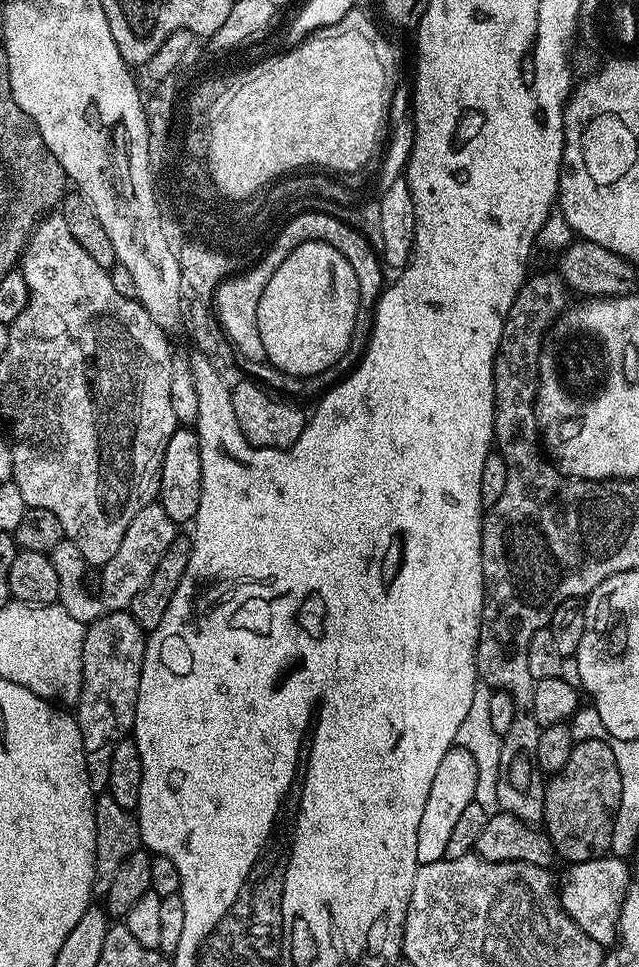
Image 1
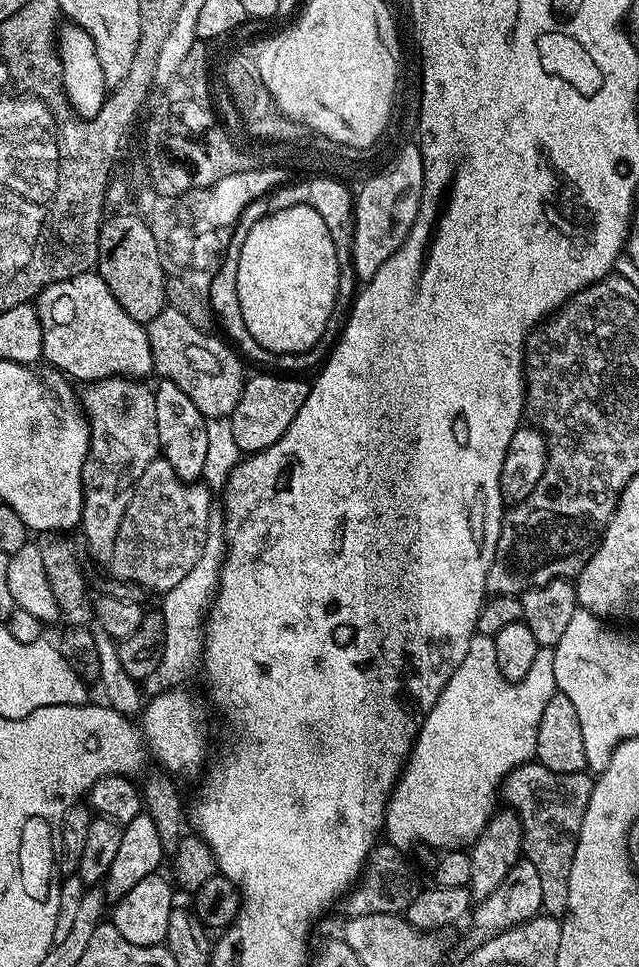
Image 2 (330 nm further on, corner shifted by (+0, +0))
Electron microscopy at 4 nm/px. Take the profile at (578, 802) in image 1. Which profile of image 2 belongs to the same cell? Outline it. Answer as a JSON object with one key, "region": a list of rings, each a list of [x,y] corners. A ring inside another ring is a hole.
{"region":[[[529,762],[515,768],[502,785],[503,803],[520,817],[523,859],[534,862],[542,882],[543,911],[553,918],[563,917],[570,906],[570,866],[593,783],[587,771],[558,774],[538,762]]]}

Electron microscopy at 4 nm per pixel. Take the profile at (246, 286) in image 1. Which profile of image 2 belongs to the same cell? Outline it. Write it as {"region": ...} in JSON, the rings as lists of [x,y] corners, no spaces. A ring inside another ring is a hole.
{"region":[[[280,188],[280,196],[270,192],[257,198],[254,202],[250,202],[250,206],[246,206],[246,210],[242,210],[240,220],[237,222],[230,242],[225,251],[222,253],[221,263],[210,286],[210,300],[213,315],[216,317],[217,323],[221,324],[224,332],[223,335],[235,346],[241,357],[244,357],[249,363],[256,362],[258,364],[268,364],[269,369],[284,374],[302,374],[304,370],[317,369],[326,359],[328,353],[340,339],[340,334],[344,330],[344,322],[348,318],[348,313],[352,311],[352,301],[358,295],[358,277],[354,270],[354,254],[352,247],[348,245],[348,224],[326,224],[326,230],[336,228],[336,237],[334,237],[334,250],[338,254],[338,294],[334,302],[334,310],[330,314],[330,320],[327,322],[326,328],[323,329],[322,336],[319,338],[315,346],[305,349],[303,352],[295,352],[294,354],[276,355],[274,352],[266,350],[265,347],[259,346],[255,341],[250,330],[246,330],[246,322],[242,317],[242,306],[239,305],[238,299],[238,261],[241,254],[242,242],[246,242],[246,234],[250,230],[250,226],[254,226],[254,222],[258,222],[264,216],[269,216],[271,212],[278,210],[286,210],[290,207],[291,202],[288,196],[284,196],[284,192]]]}

